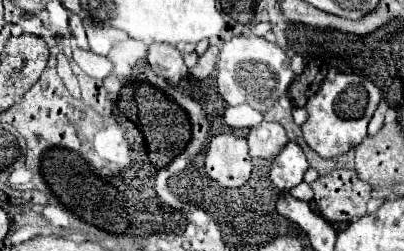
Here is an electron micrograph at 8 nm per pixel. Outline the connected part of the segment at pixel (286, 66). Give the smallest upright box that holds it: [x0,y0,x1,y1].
[215,35,293,113]

